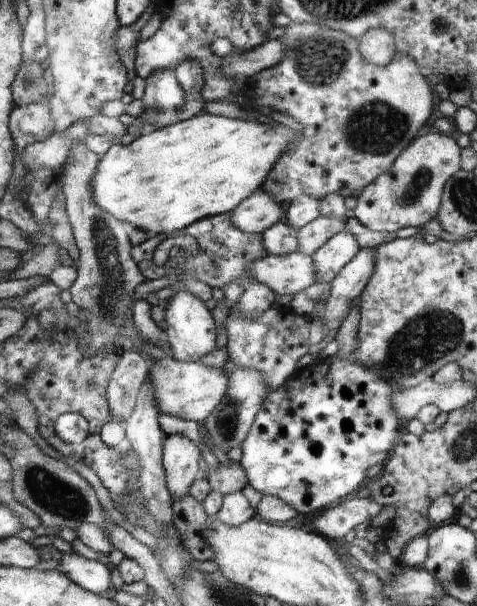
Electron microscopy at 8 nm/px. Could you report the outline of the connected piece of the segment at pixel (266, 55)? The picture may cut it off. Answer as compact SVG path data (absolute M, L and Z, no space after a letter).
M269 39L249 51L231 51L222 58L222 69L230 77L242 75L250 78L282 63L285 52L281 39Z

